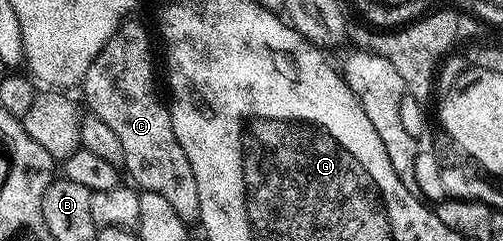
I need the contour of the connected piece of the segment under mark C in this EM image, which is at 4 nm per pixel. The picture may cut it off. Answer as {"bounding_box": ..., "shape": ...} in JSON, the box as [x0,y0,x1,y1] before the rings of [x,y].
{"bounding_box":[83,19,201,223],"shape":[[[132,19],[122,21],[120,27],[111,35],[111,39],[107,39],[103,51],[95,55],[87,71],[83,82],[85,101],[89,104],[88,112],[103,119],[103,123],[107,123],[107,127],[111,127],[111,131],[115,131],[115,136],[119,138],[125,160],[123,169],[127,177],[129,172],[128,180],[138,190],[163,195],[185,222],[193,223],[201,215],[199,187],[195,187],[195,171],[191,171],[191,163],[187,163],[187,155],[183,155],[183,147],[179,147],[179,139],[175,139],[175,127],[171,123],[166,98],[161,98],[161,93],[157,90],[157,69],[153,66],[152,49],[149,33],[139,22]]]}

